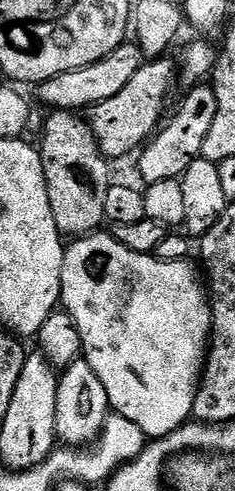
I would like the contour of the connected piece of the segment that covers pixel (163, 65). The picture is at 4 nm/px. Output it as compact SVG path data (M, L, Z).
M148 60L137 71L137 75L129 79L128 85L119 94L113 95L113 99L105 99L105 103L97 103L86 110L87 126L99 140L99 149L104 157L114 159L114 157L123 157L126 153L134 154L160 128L164 120L163 108L167 105L167 96L171 93L175 73L177 77L176 62L174 65L167 60Z

